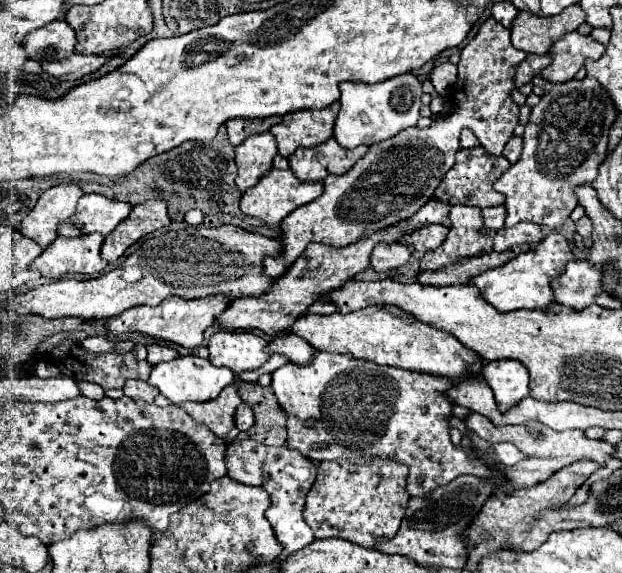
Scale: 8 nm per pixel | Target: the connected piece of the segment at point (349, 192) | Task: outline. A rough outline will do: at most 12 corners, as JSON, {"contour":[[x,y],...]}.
{"contour":[[492,17],[460,53],[456,109],[368,147],[282,223],[280,277],[308,243],[410,219],[464,127],[502,155],[526,53]]}

